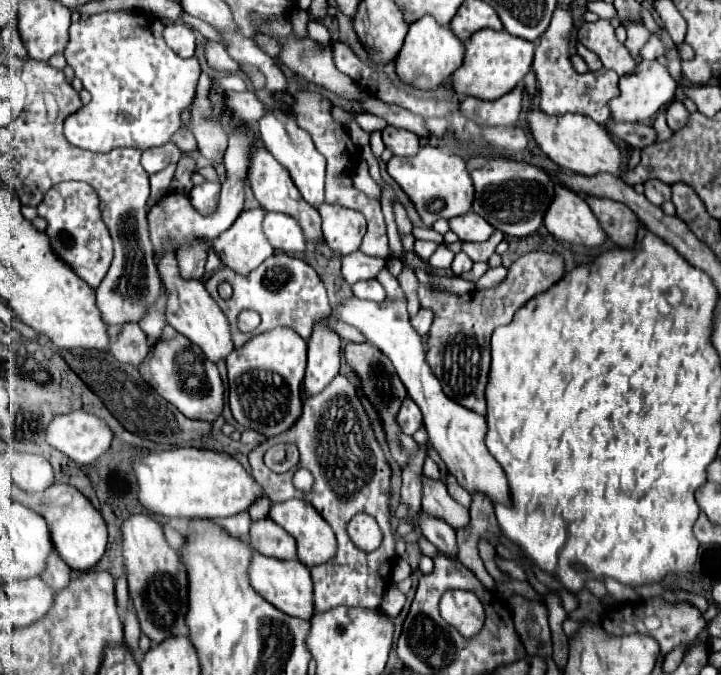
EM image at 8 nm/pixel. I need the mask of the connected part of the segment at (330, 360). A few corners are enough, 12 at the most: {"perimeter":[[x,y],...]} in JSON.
{"perimeter":[[317,319],[307,341],[305,395],[339,373],[339,335]]}

